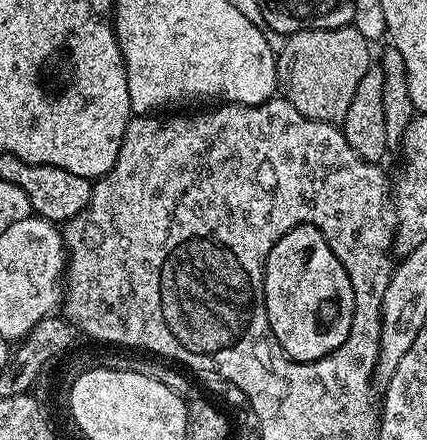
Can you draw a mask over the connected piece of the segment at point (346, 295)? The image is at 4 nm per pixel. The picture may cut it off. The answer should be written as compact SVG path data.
M299 224L271 247L264 263L264 305L272 336L291 360L300 364L317 361L338 348L349 337L353 324L354 290L350 276L337 256L330 250L325 236L313 224Z

